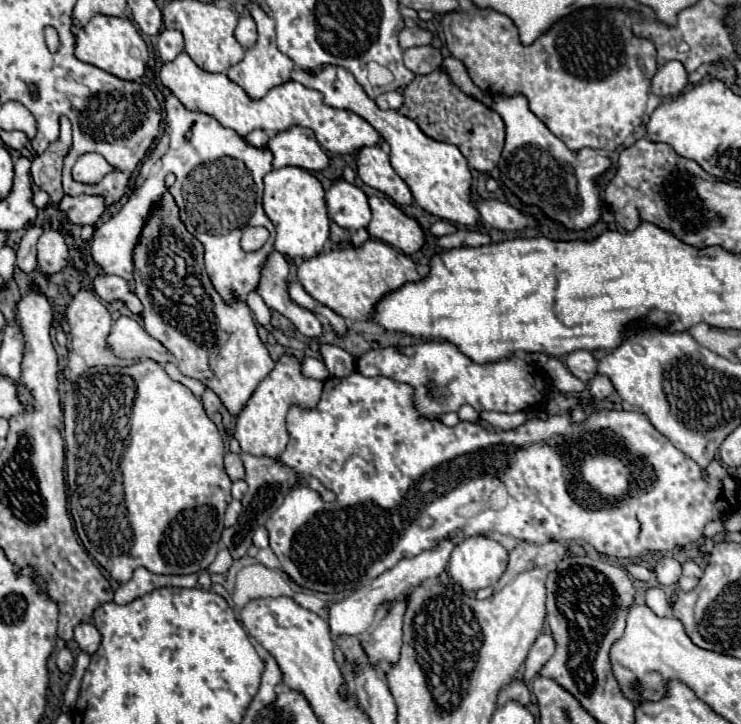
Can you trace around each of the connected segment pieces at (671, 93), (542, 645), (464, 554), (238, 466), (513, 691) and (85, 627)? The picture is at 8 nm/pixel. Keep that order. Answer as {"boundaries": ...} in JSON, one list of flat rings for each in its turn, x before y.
{"boundaries":[[[668,61,652,77,652,93,656,97,676,97,688,85,688,73,680,61]],[[542,633,536,643,532,645,532,649,528,651,528,657,526,657,526,663,524,663,524,681,530,681,538,675,540,667,548,661,548,657,552,657,556,649,556,643,552,639,552,635,546,635]],[[468,537,450,555,448,575,462,591,472,593,494,585,506,571,508,551,488,537]],[[226,453,224,457,224,467,226,467,226,473,232,481,238,481,238,479,244,479,244,467,242,467,242,461,240,461,240,455,236,453]],[[512,681,508,687,504,687,498,695,498,705,504,705,508,701,516,701,520,705,528,705,530,703,530,691,526,689,526,685,522,681]],[[80,623,80,625,76,625,74,639,80,645,80,649,86,651,86,653,90,653,90,655,94,655,96,649,98,649,98,645,100,645,100,633,98,633,98,629,92,623]]]}

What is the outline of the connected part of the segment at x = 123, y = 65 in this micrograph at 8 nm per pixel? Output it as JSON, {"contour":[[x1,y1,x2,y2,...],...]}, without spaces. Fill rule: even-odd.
{"contour":[[96,15,86,27,76,29,76,57,124,81,140,81,148,69,148,47,128,17]]}

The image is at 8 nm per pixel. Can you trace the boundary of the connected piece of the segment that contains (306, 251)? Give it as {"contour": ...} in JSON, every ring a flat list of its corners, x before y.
{"contour":[[282,167,274,169,264,177,264,213,274,223,276,245,274,249,292,259,310,259,322,253,330,237,330,219,324,199,322,183,306,169,300,167]]}

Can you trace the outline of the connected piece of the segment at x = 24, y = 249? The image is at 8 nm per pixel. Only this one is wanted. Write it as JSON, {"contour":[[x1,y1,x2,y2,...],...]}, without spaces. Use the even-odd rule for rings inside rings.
{"contour":[[28,227,18,249,16,249,16,265,26,271,26,273,32,273,36,269,36,243,38,243,38,237,44,233,44,227]]}

